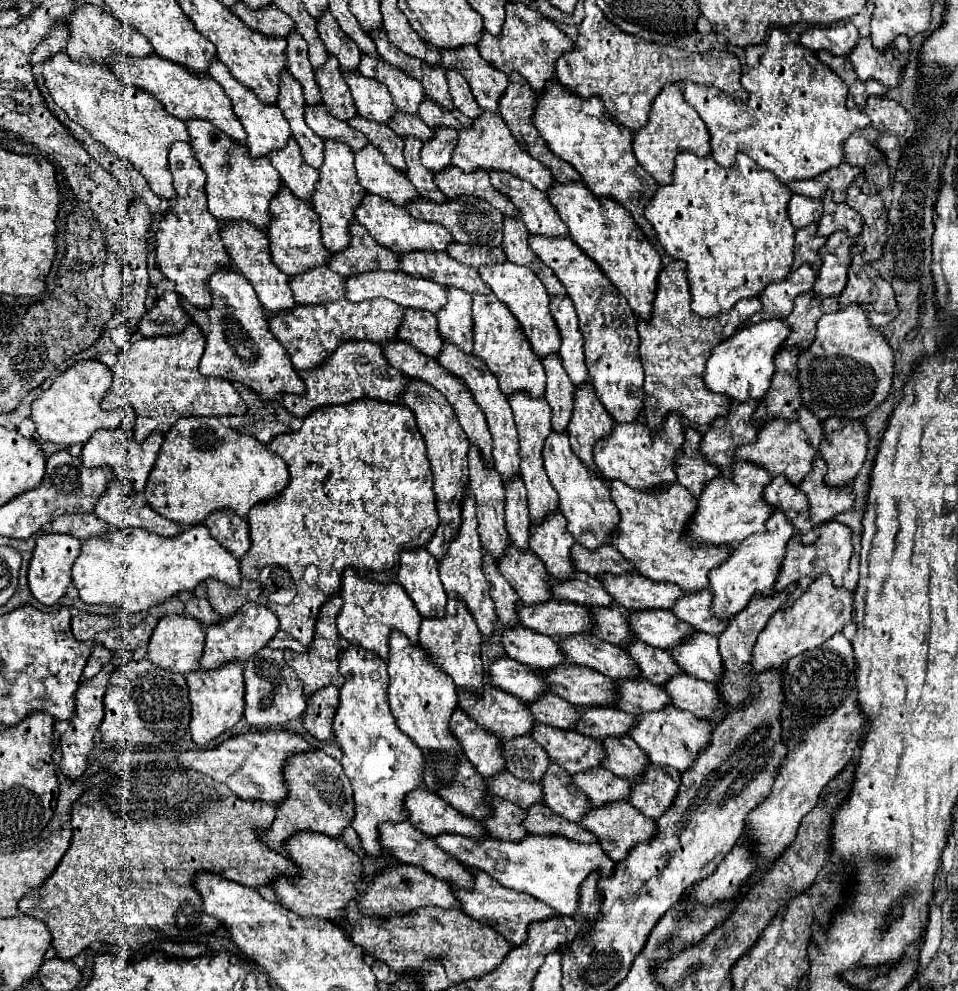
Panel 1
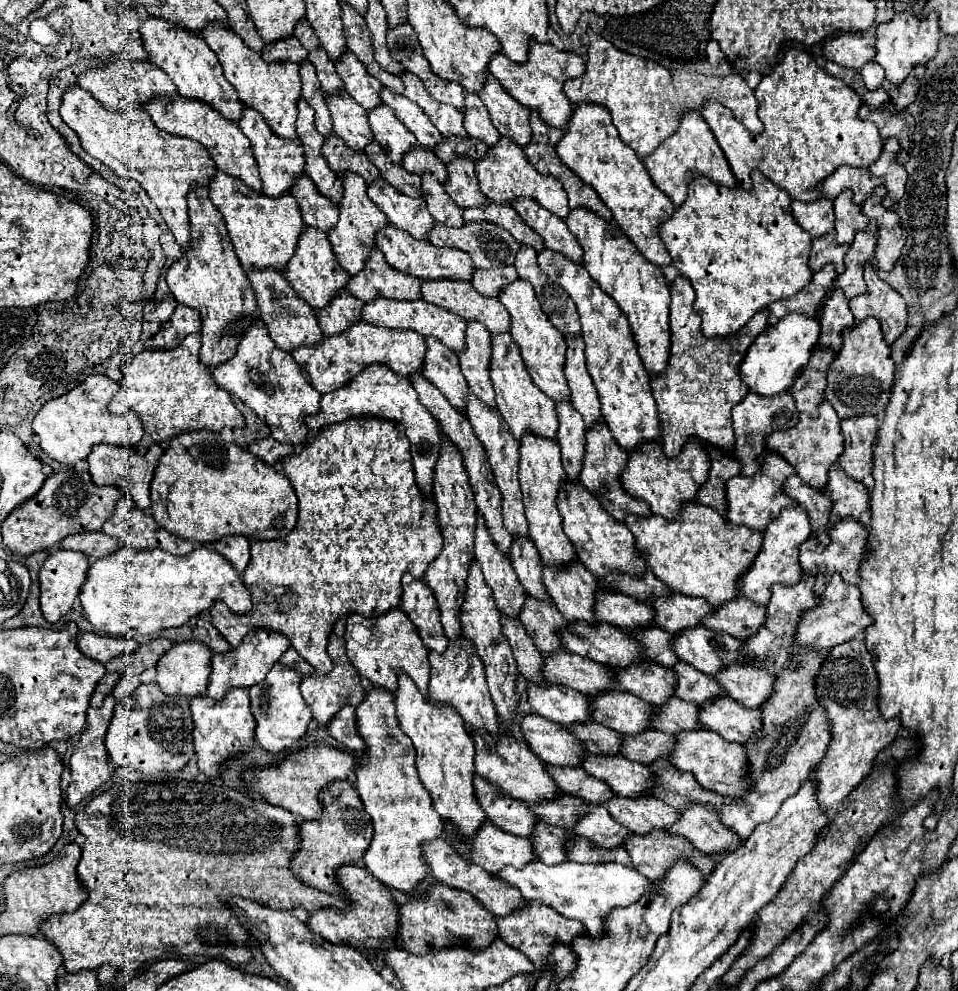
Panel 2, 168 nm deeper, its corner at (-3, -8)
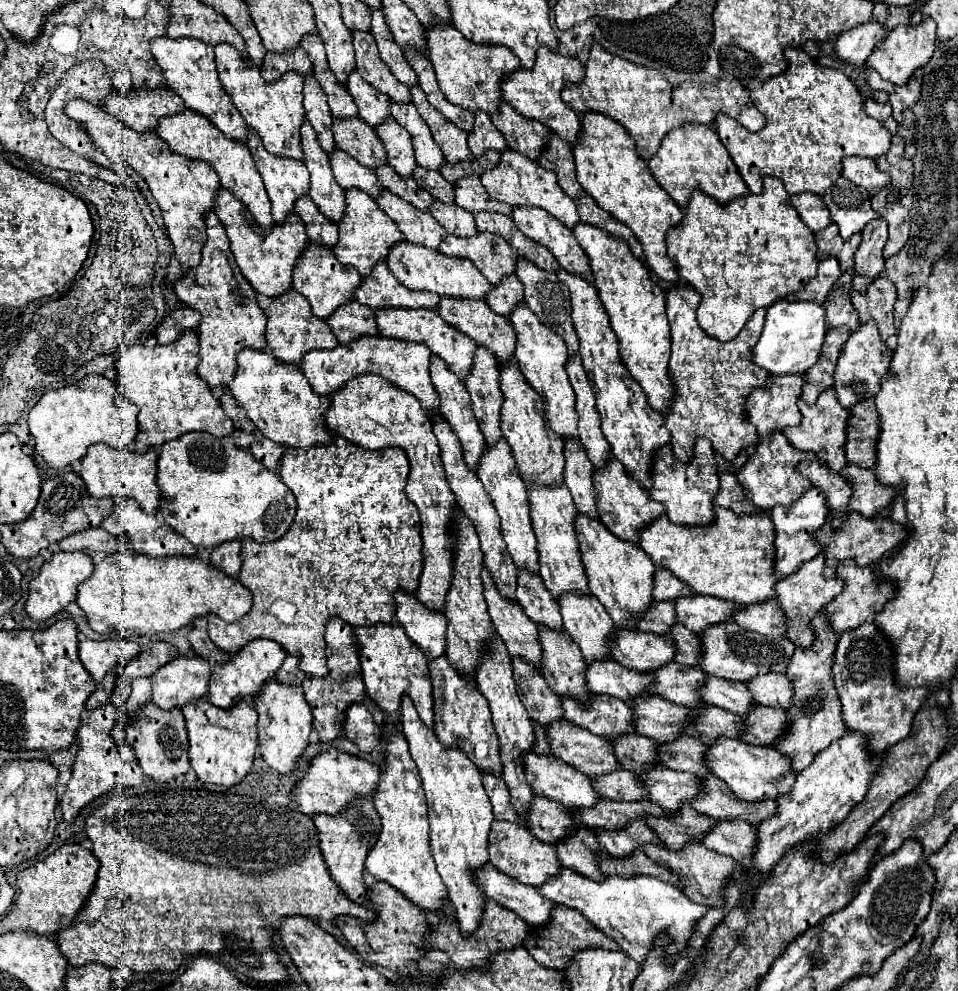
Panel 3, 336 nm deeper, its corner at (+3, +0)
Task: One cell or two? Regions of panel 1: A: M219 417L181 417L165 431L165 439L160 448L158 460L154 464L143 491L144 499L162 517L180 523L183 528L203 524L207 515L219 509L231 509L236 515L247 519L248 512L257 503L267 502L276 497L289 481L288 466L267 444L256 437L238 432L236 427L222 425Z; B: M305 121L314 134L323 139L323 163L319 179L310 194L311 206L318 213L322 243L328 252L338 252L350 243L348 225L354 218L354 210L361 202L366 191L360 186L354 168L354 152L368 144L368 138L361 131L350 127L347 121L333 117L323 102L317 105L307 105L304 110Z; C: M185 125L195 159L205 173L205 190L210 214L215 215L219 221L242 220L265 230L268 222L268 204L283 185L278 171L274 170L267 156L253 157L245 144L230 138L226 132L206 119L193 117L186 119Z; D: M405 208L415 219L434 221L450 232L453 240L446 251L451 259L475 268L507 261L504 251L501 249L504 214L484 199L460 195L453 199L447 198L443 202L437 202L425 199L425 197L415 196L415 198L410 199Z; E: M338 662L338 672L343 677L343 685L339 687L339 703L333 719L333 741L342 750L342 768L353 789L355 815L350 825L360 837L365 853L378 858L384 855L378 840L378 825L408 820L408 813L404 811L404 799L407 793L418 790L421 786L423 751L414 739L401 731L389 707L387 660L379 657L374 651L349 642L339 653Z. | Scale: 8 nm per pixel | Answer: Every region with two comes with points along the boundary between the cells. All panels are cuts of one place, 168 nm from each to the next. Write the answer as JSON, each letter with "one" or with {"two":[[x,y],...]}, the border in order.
{"A":"one","B":{"two":[[323,139],[334,138],[344,142],[353,152]]},"C":"one","D":{"two":[[452,240],[476,244],[500,248]]},"E":"one"}

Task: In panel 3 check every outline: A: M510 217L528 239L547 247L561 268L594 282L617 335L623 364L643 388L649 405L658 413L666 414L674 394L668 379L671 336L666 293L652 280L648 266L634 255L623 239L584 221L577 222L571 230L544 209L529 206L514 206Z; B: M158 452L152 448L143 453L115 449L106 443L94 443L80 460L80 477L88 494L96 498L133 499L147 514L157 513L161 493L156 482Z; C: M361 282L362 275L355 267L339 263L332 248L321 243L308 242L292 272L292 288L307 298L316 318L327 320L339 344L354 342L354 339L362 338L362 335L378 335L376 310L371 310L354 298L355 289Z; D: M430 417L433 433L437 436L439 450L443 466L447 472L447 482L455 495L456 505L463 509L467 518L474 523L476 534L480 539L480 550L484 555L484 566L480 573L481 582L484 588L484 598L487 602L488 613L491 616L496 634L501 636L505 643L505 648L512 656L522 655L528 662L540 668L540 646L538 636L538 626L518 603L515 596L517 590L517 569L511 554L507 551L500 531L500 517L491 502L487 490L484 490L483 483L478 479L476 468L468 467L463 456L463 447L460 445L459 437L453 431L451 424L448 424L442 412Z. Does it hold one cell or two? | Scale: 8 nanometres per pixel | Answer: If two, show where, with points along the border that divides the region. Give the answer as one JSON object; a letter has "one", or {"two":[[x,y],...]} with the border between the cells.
{"A":{"two":[[572,230],[574,238],[588,259],[591,276],[594,281]]},"B":"one","C":{"two":[[353,298],[341,305],[327,320]]},"D":{"two":[[484,565],[497,591],[506,598],[515,600]]}}

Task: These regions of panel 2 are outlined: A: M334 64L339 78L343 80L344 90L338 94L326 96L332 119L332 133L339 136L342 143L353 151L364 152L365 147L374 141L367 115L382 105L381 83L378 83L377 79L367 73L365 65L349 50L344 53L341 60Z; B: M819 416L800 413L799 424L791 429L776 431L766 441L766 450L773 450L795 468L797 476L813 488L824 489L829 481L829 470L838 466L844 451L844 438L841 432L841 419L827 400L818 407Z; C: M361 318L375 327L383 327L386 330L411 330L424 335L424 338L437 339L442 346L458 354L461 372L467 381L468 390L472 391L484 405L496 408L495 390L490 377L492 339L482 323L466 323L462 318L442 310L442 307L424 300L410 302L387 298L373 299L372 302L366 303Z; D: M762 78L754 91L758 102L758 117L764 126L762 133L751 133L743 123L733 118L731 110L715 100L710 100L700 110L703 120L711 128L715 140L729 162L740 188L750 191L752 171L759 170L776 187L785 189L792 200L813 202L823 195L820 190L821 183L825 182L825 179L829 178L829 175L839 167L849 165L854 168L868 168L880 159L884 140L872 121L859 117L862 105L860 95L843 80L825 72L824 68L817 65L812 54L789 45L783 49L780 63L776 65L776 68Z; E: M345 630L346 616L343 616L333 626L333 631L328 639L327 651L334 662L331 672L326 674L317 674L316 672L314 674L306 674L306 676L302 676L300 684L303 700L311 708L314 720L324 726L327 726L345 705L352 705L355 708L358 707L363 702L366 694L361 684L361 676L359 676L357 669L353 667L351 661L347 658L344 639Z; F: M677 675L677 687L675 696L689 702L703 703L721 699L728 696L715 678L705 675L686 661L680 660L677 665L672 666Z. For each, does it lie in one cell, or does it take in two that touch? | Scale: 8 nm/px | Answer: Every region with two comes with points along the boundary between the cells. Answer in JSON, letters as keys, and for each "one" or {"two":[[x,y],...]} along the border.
{"A":{"two":[[343,90],[356,101],[369,112]]},"B":"one","C":{"two":[[468,323],[465,330],[464,349],[458,354]]},"D":"one","E":"one","F":"one"}

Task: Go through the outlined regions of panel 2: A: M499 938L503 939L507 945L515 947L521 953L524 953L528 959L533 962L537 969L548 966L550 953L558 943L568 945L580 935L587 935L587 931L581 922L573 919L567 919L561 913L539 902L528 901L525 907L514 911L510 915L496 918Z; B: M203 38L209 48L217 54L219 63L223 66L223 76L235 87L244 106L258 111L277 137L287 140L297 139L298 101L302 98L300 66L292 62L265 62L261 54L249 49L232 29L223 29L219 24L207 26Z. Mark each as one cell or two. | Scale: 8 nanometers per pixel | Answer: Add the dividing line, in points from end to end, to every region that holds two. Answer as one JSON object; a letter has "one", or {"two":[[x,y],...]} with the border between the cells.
{"A":"one","B":"one"}

